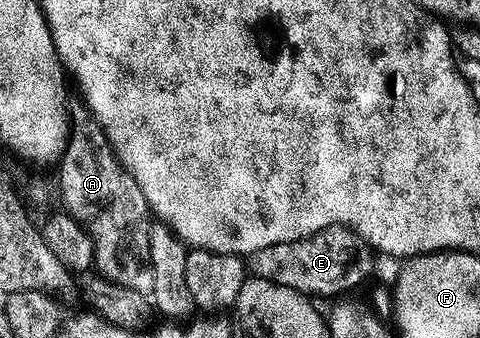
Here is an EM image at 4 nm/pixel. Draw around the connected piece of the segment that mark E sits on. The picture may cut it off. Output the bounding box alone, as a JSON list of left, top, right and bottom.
[247,225,374,298]

